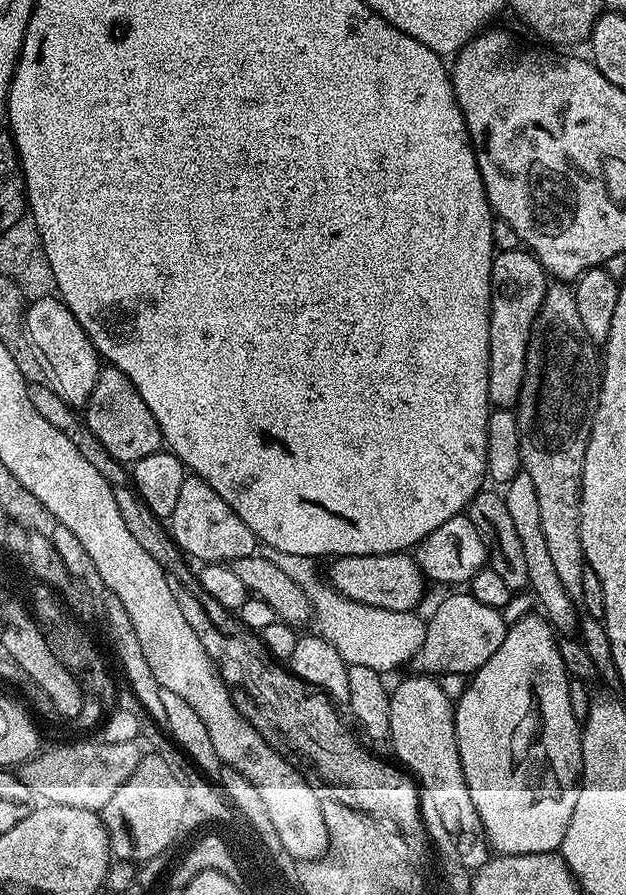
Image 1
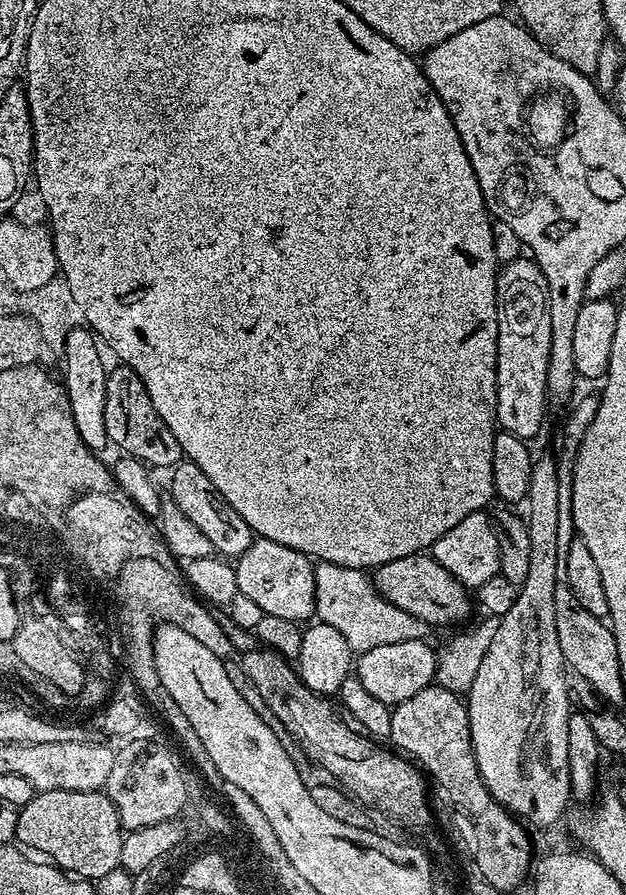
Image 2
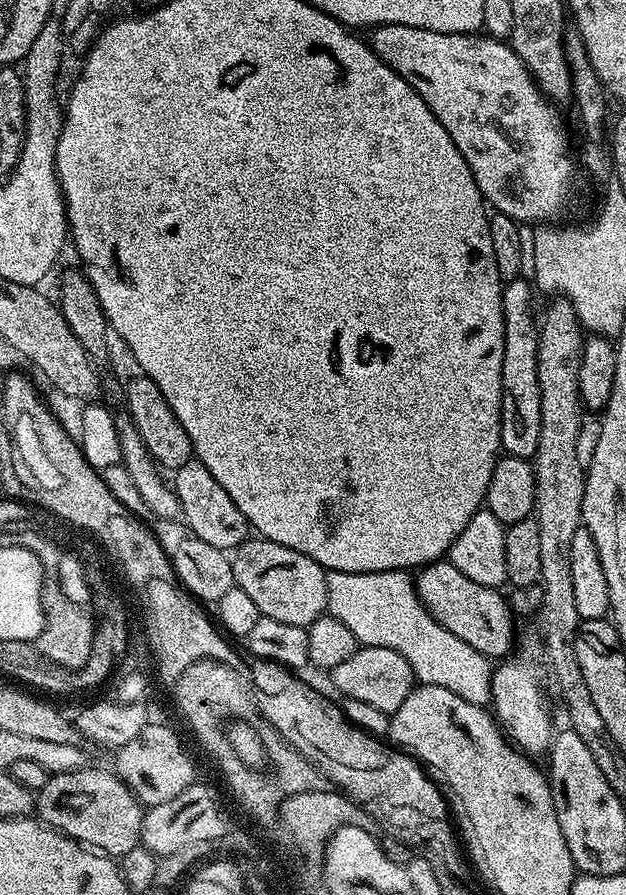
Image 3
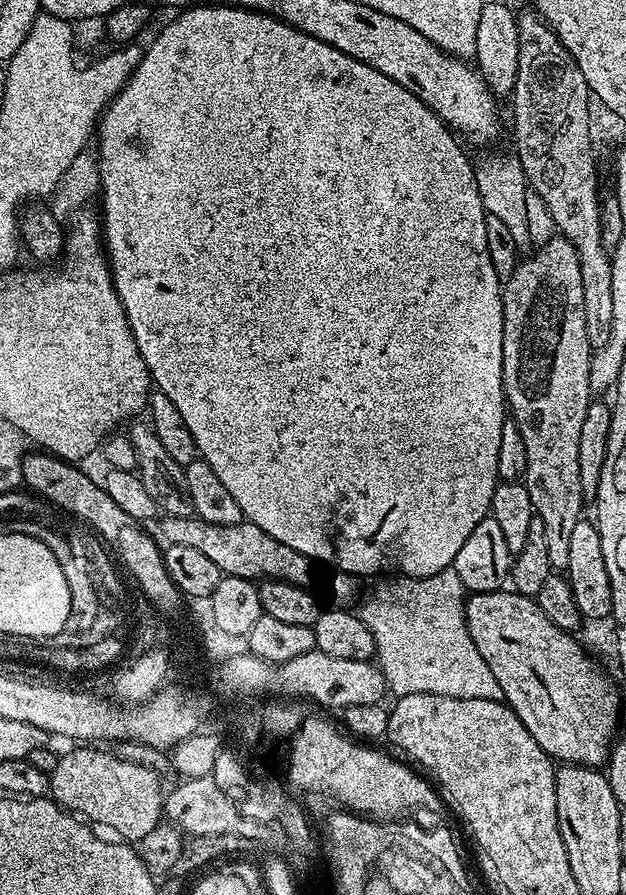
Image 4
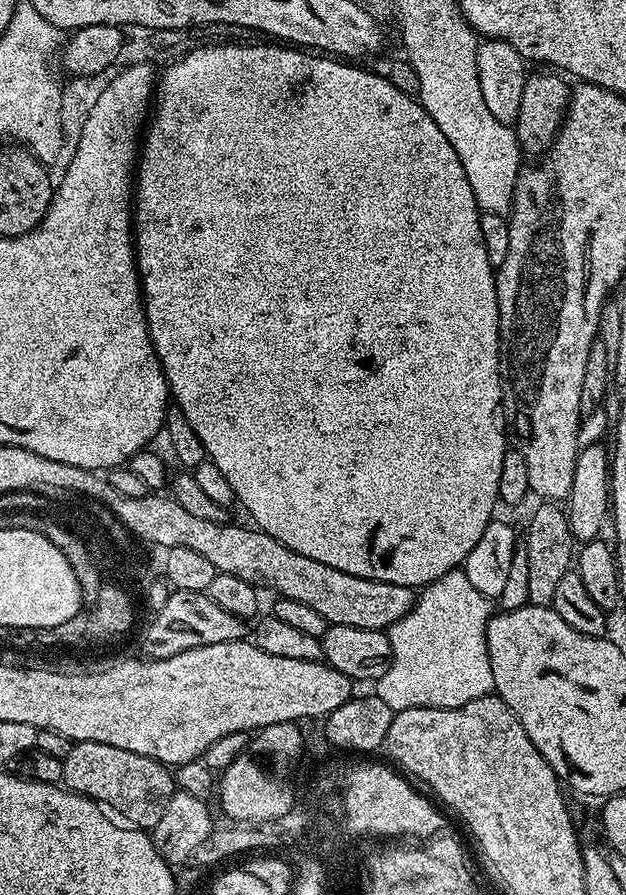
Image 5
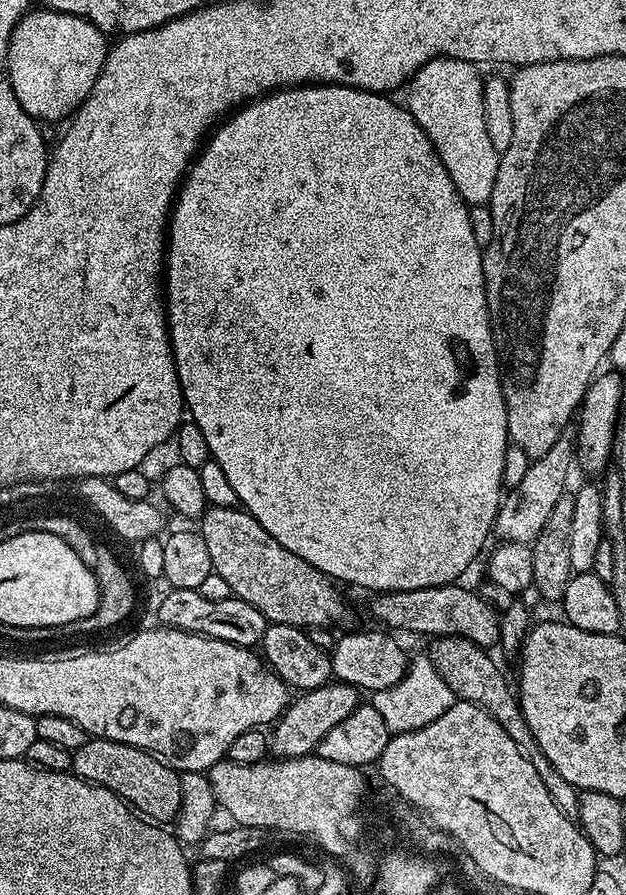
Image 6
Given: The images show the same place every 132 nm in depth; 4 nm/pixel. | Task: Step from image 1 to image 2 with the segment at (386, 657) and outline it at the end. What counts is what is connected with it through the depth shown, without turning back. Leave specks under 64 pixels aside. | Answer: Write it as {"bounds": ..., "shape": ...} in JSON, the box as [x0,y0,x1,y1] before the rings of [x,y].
{"bounds":[315,562,429,653],"shape":[[[320,562],[315,565],[315,572],[315,615],[319,623],[334,626],[334,630],[341,632],[342,638],[350,642],[353,653],[374,650],[374,646],[386,646],[386,642],[423,640],[429,635],[429,625],[414,618],[414,614],[406,614],[406,610],[398,610],[394,602],[384,598],[365,569]]]}

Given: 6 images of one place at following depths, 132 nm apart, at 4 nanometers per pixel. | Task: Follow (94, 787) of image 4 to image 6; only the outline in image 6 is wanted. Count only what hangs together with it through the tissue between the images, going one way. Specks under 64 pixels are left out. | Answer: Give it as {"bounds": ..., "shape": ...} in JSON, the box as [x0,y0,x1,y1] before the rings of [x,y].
{"bounds":[72,738,182,822],"shape":[[[89,738],[86,746],[78,746],[78,750],[72,753],[72,772],[91,784],[109,788],[149,821],[172,822],[180,812],[182,790],[176,769],[169,768],[161,757],[145,748],[130,746],[126,742]]]}

